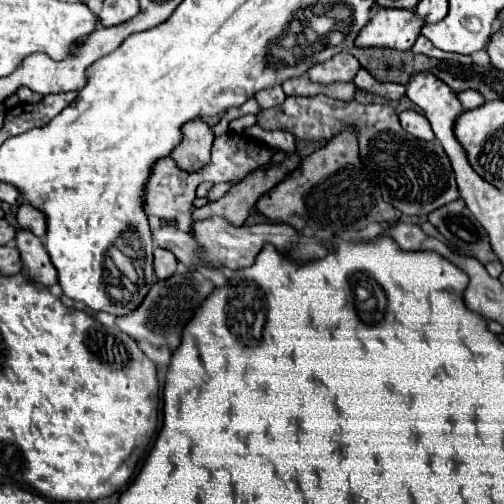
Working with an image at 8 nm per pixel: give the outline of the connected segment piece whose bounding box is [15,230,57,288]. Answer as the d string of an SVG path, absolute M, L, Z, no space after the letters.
M17 230L15 240L29 278L33 278L39 286L45 286L45 288L51 288L53 284L57 284L57 270L51 264L51 258L41 238L31 234L29 230Z

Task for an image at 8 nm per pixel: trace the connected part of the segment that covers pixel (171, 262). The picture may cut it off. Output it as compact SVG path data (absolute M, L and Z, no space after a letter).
M161 248L155 250L155 274L159 280L171 278L177 272L177 258L171 252L165 252Z

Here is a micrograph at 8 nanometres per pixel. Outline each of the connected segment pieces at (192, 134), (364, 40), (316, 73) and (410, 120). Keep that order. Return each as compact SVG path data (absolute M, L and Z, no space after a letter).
M195 118L195 120L185 122L181 132L183 132L183 138L175 146L171 158L183 170L195 172L209 162L209 152L211 152L213 140L215 140L213 128L209 128L209 124L205 124L203 120Z
M379 8L371 22L359 32L355 44L361 48L385 46L393 50L411 50L423 24L425 22L421 22L413 10Z
M341 52L341 54L331 56L325 62L317 62L313 66L309 66L307 74L313 82L319 82L319 84L351 82L359 68L361 68L361 64L357 62L357 58L353 58L351 54Z
M405 110L405 112L399 114L399 120L401 120L401 126L403 126L409 134L413 134L415 138L435 140L435 134L433 134L433 130L431 130L431 124L429 124L429 120L427 120L423 114L419 114L419 112L415 112L415 110Z

